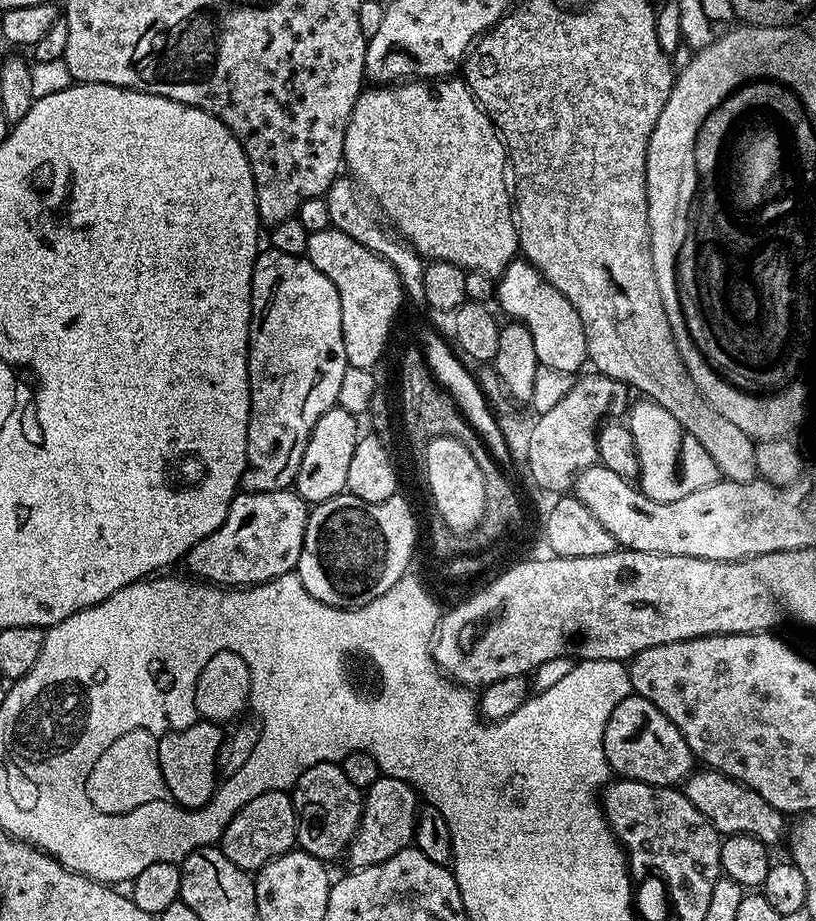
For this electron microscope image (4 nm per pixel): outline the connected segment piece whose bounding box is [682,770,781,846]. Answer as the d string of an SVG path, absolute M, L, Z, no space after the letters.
M693 771L684 781L682 791L690 806L694 806L694 810L698 810L698 814L702 814L705 822L721 837L747 836L771 846L780 836L781 817L768 805L760 803L751 792L741 788L736 781L721 776L719 772Z

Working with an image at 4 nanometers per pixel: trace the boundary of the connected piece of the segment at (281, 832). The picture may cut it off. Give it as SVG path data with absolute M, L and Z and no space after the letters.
M287 791L258 794L258 798L246 802L246 806L234 814L218 841L226 858L230 858L234 866L249 874L255 873L266 862L293 851L295 844L296 819L292 798Z

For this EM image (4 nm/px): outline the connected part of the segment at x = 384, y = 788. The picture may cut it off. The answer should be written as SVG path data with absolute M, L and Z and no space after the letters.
M382 774L363 793L363 797L360 828L346 849L346 857L353 869L374 866L378 862L386 862L386 858L394 858L394 854L413 843L416 835L418 794L406 782Z

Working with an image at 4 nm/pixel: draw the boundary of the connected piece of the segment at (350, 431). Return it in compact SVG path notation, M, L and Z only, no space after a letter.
M338 406L326 410L326 414L322 414L322 418L314 422L314 430L310 430L310 438L302 454L302 462L298 462L298 474L294 481L295 492L310 506L326 502L345 491L350 458L353 457L358 439L356 424L357 417Z

